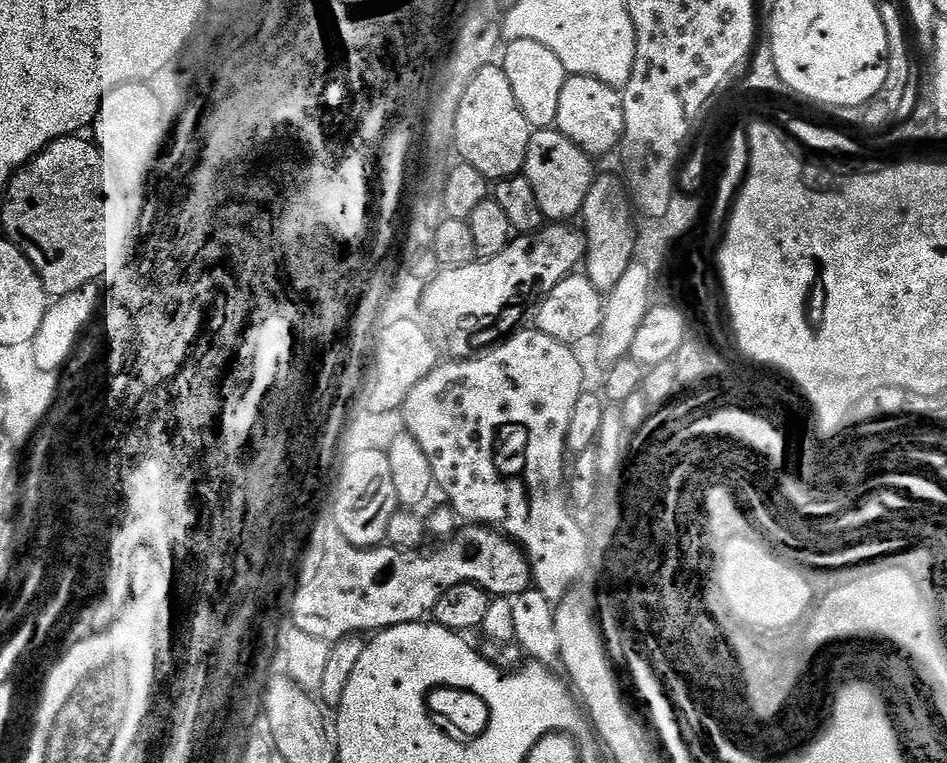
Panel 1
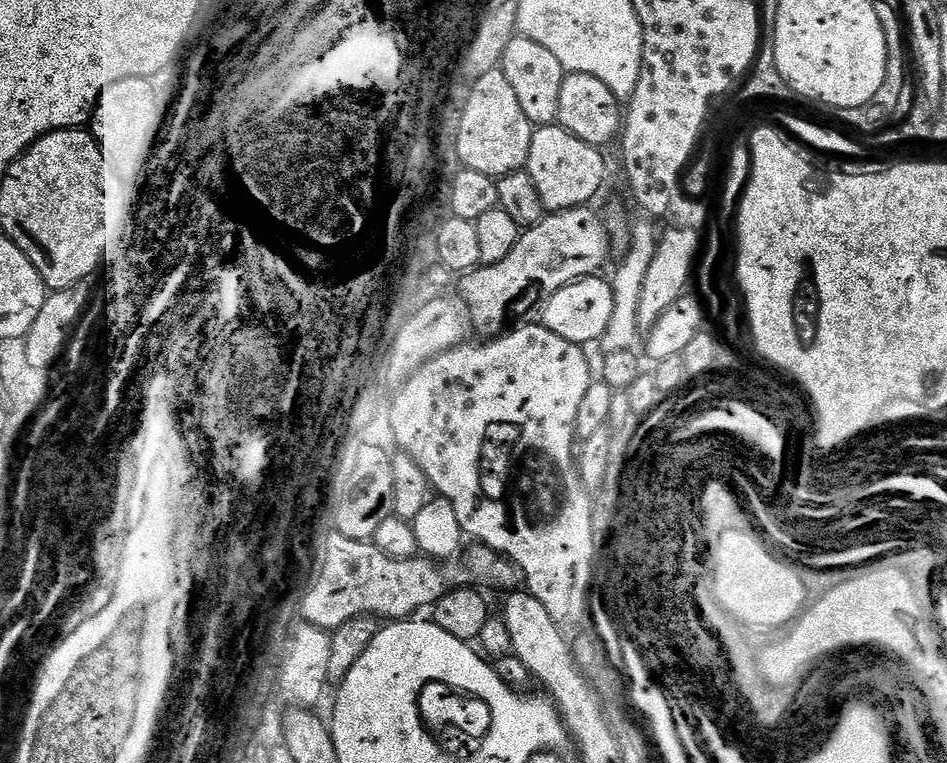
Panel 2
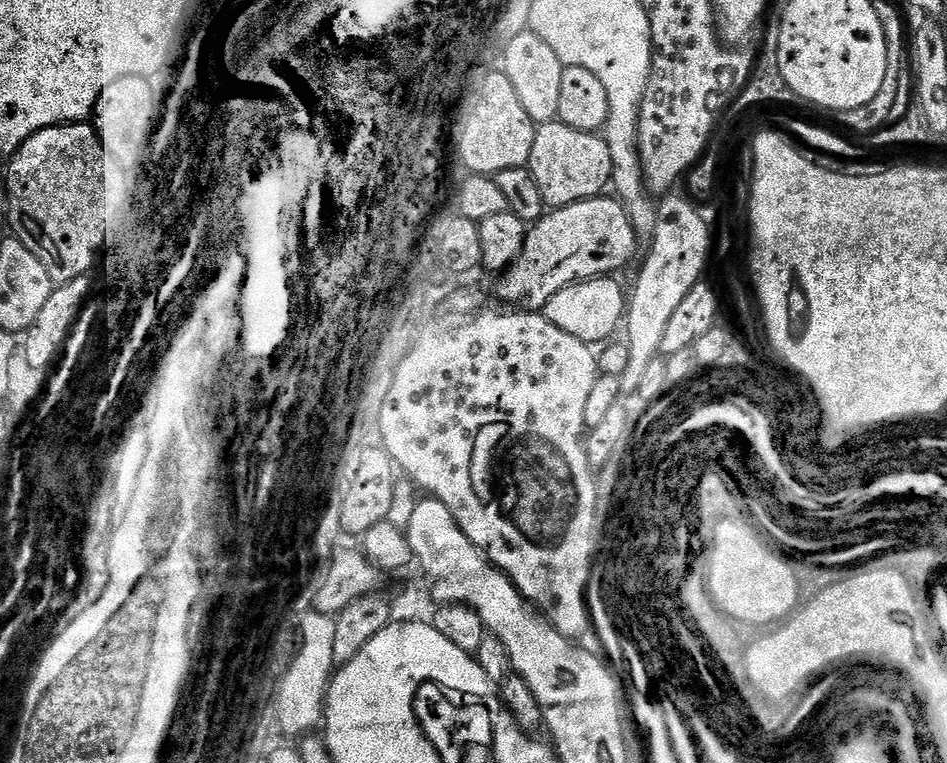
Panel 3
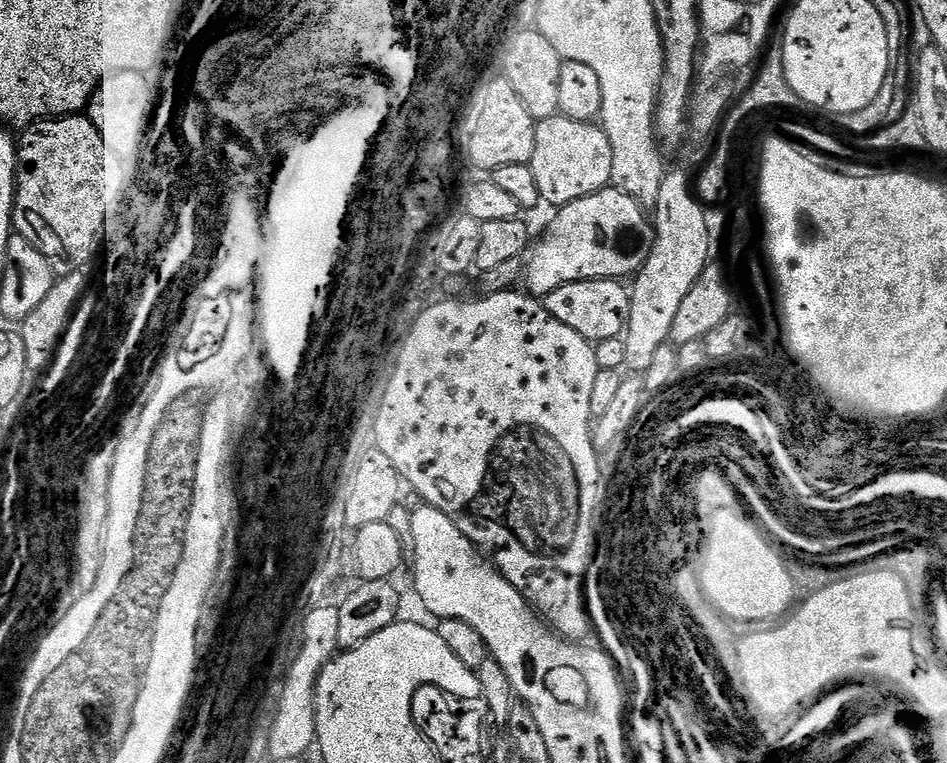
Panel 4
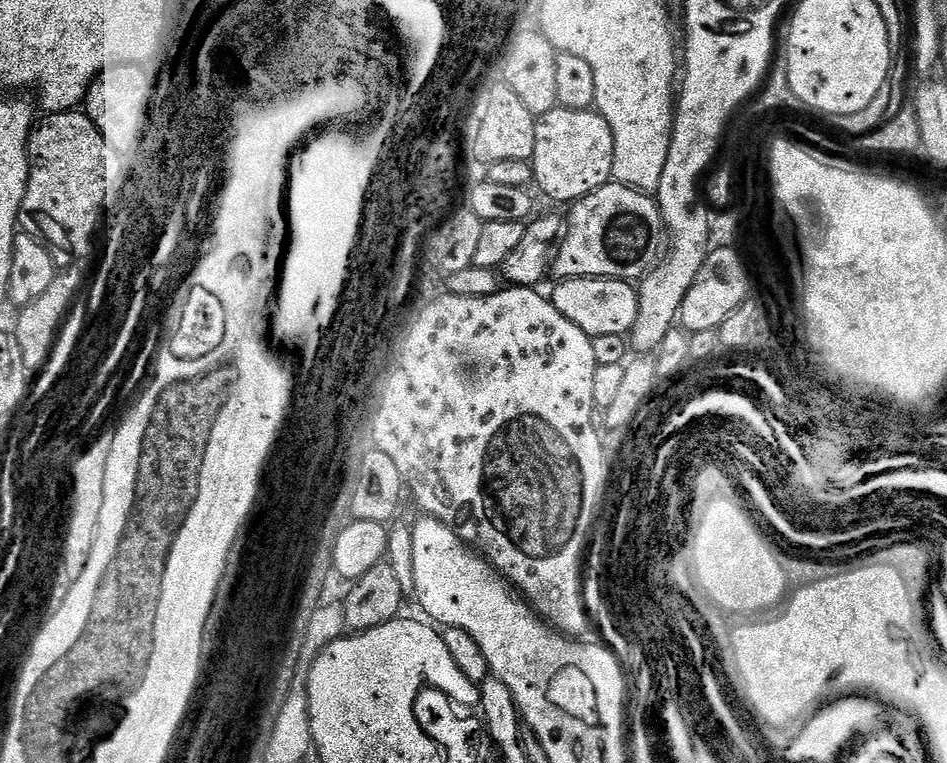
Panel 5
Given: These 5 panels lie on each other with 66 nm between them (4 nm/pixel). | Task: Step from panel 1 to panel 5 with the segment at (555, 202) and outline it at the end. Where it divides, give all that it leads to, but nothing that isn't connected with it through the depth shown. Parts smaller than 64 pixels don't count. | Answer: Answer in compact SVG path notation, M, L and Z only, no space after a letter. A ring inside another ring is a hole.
M555 107L538 117L534 134L534 154L530 161L535 187L540 187L552 200L565 206L594 194L614 176L614 134L610 122L595 110L570 110Z

